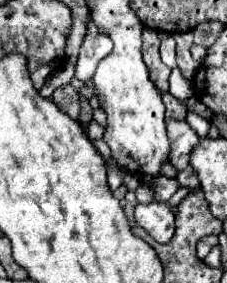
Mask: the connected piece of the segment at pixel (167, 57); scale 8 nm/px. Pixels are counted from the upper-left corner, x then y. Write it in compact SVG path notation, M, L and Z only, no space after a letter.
M171 35L161 43L161 59L167 67L175 67L175 39Z

